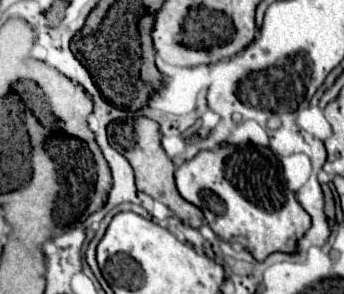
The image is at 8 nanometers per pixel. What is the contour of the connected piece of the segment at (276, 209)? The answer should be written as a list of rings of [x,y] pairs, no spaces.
[[[245,144],[245,146],[219,146],[217,150],[201,150],[195,158],[187,160],[175,170],[175,180],[179,194],[187,202],[201,208],[211,230],[223,240],[239,242],[245,250],[251,252],[251,256],[257,262],[263,262],[273,252],[295,254],[297,242],[311,226],[311,216],[297,202],[295,192],[287,188],[281,162],[269,148]]]

